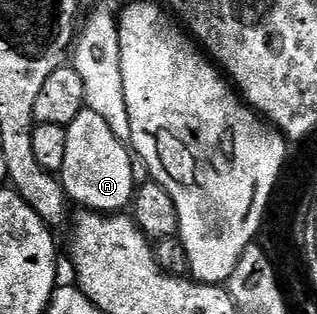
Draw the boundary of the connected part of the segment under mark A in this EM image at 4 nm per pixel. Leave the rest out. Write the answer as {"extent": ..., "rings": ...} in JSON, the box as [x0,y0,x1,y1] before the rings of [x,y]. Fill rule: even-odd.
{"extent":[58,108,138,214],"rings":[[[85,108],[74,118],[74,122],[66,125],[66,162],[62,162],[62,170],[58,179],[64,186],[73,205],[89,212],[120,214],[132,203],[132,197],[138,187],[132,173],[133,153],[123,140],[114,138],[114,130],[106,126],[106,118],[94,114],[94,110]]]}

